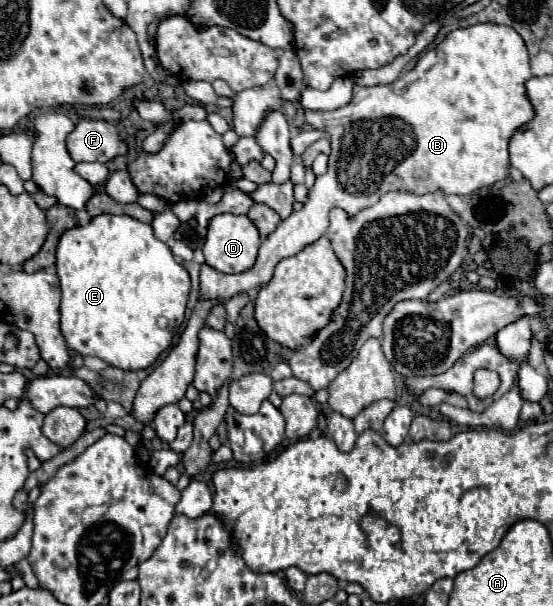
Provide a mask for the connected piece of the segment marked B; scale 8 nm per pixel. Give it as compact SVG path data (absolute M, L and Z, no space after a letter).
M473 24L467 28L457 28L449 32L443 40L443 48L433 48L425 52L413 70L403 74L399 80L387 86L353 86L353 98L347 106L333 112L305 112L305 120L329 136L331 154L329 168L323 176L317 176L315 186L311 188L307 202L299 212L293 212L283 220L277 230L263 240L255 264L241 274L221 274L207 264L201 264L201 298L195 308L195 314L189 318L187 328L183 330L179 344L169 352L169 356L141 382L141 388L133 400L135 420L147 424L153 420L155 412L167 404L177 404L195 374L195 354L197 354L197 332L205 324L209 308L217 302L223 302L239 292L249 288L261 288L273 276L273 270L279 260L301 252L305 246L321 238L329 226L329 210L339 206L349 216L357 214L361 208L375 204L383 194L391 190L403 192L435 192L443 190L445 194L471 194L483 186L491 186L509 176L509 152L507 142L511 134L533 118L533 108L525 96L525 82L531 78L529 54L523 38L509 26L499 24Z

